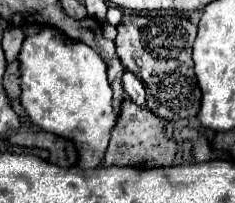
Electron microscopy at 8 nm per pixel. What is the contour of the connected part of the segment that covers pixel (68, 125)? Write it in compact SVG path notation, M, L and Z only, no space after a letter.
M51 26L23 42L21 54L21 104L29 118L45 132L71 140L79 150L81 168L97 168L103 162L109 134L117 116L111 106L107 66L89 46L73 42Z

